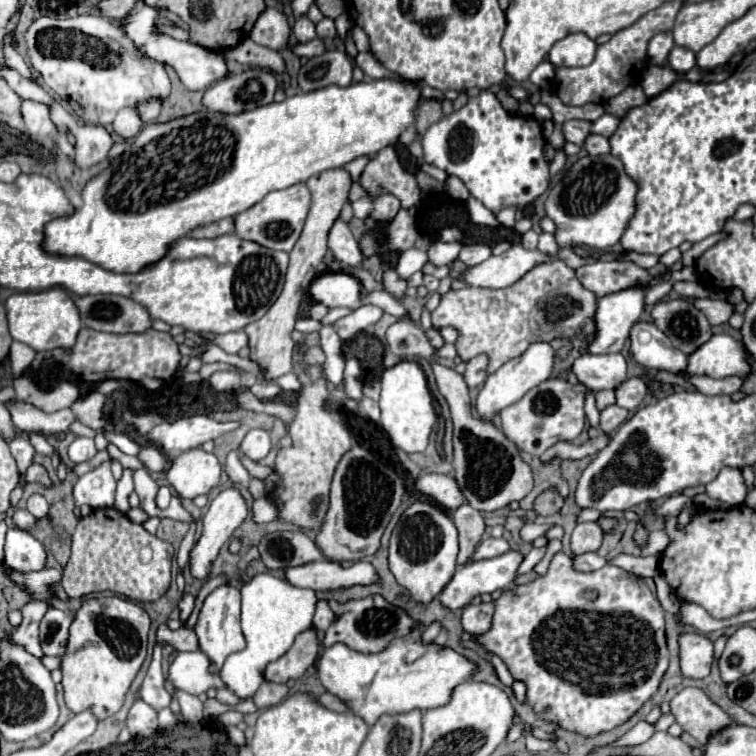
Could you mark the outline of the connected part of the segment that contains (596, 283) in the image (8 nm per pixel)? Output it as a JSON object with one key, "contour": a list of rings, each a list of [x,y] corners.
{"contour":[[[596,261],[590,265],[582,265],[576,269],[580,283],[598,293],[598,297],[606,293],[614,293],[618,289],[626,289],[636,283],[646,283],[650,273],[630,261]]]}

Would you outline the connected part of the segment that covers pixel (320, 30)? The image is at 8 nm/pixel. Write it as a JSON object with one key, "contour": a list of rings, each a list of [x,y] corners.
{"contour":[[[324,17],[324,19],[322,19],[322,21],[316,25],[316,33],[321,39],[335,38],[336,28],[334,20]]]}

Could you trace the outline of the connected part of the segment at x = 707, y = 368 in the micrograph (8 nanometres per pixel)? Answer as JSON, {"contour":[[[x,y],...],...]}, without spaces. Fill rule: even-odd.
{"contour":[[[718,333],[688,355],[688,365],[682,371],[682,375],[684,377],[708,375],[716,379],[730,375],[746,377],[750,373],[746,357],[748,355],[742,349],[742,343],[734,341],[730,335]]]}

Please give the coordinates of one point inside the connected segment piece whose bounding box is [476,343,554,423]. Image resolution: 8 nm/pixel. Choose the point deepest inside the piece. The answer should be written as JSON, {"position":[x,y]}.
{"position":[509,384]}

